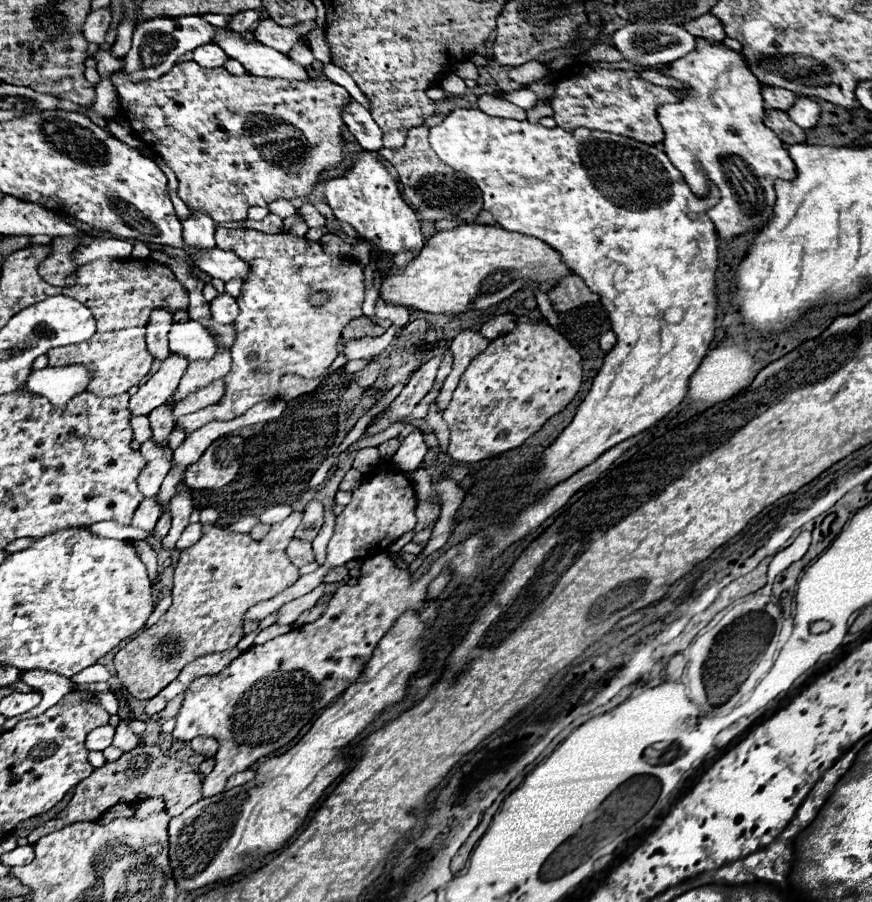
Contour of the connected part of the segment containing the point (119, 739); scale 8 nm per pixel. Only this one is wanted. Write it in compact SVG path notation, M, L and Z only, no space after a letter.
M121 720L121 724L117 726L113 746L121 748L123 752L129 752L129 750L133 750L137 746L137 742L139 742L139 736L129 728L129 720Z

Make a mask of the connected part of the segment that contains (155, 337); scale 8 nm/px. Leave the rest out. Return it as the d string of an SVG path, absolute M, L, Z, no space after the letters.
M163 308L155 310L151 314L151 324L147 324L147 346L157 360L165 360L167 356L171 356L169 342L167 342L171 324L173 324L173 314L163 312Z

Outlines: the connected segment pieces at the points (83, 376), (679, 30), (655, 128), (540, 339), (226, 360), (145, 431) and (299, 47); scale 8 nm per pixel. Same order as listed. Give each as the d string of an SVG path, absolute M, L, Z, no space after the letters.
M63 366L63 368L43 368L27 376L25 392L47 398L53 406L69 404L73 396L87 388L91 374L83 366Z
M651 22L651 24L625 24L621 30L615 32L613 44L629 62L641 62L641 64L665 64L667 62L669 64L669 62L675 62L677 58L691 54L697 46L697 40L679 24Z
M587 66L573 76L561 78L555 84L553 96L549 98L557 126L567 132L585 126L589 130L627 136L649 146L663 140L663 128L657 120L657 108L669 102L679 102L679 94L669 88L645 82L643 78L639 78L637 70L601 66Z
M517 324L513 332L495 338L487 346L487 350L473 358L463 372L459 386L453 392L453 400L443 412L443 420L451 430L449 456L455 462L479 462L489 456L523 446L525 440L539 432L549 418L553 418L555 414L565 410L567 404L571 404L581 388L581 382L581 354L571 346L565 336L561 336L549 324Z
M219 346L215 360L197 360L195 364L189 364L189 368L187 368L185 376L181 378L181 384L175 392L175 400L183 400L187 394L225 376L229 370L231 370L231 354Z
M135 416L131 418L131 428L133 428L133 438L137 442L145 442L151 438L151 426L147 416Z
M299 38L299 42L291 48L289 56L295 60L295 64L299 64L301 68L307 68L313 64L313 54L311 54L311 48L307 46L307 38Z

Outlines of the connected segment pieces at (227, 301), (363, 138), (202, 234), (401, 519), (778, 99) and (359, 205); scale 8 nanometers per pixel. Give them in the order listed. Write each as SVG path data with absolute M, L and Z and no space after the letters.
M223 292L211 302L211 312L213 312L213 320L227 324L227 322L233 322L237 318L239 306L237 306L237 300L233 296Z
M351 98L349 104L345 104L341 116L343 116L343 122L349 128L349 132L361 144L361 148L371 150L371 152L377 152L383 148L379 126L375 124L375 120L371 118L371 114L365 106L361 106L359 102L355 102Z
M191 212L183 220L183 238L187 246L201 246L201 248L211 248L215 246L215 222L205 214L205 212Z
M377 468L369 474L365 484L353 492L353 500L345 510L337 516L335 532L327 546L327 562L325 574L329 568L347 564L355 558L369 558L377 552L383 552L389 544L399 540L403 534L411 532L417 524L415 516L417 496L413 490L413 482L403 472L395 472L393 468Z
M763 86L763 100L769 108L775 108L775 110L781 110L781 112L787 112L795 102L797 102L797 96L793 92L787 92L787 90L779 90L779 88L767 88Z
M357 152L353 166L339 178L325 180L325 198L333 214L351 224L361 238L371 240L385 254L397 254L423 248L421 222L411 206L401 198L397 180L387 172L385 164L371 152Z

